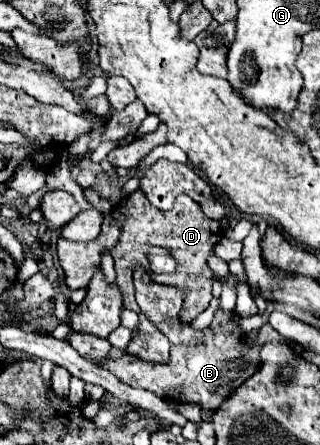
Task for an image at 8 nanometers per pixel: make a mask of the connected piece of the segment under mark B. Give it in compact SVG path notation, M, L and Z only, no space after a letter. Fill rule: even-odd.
M136 267L134 271L134 287L136 287L136 303L142 309L142 313L170 339L170 361L168 363L148 363L138 357L122 355L118 359L104 359L104 363L98 363L98 367L110 371L116 375L122 383L138 389L148 389L156 393L162 399L172 399L176 403L196 403L204 411L216 411L222 401L240 387L260 365L258 351L266 341L278 339L278 333L270 327L270 323L264 323L258 335L258 341L254 347L246 347L244 339L246 333L238 327L238 315L216 311L216 317L212 325L204 331L194 331L190 325L182 325L178 321L178 311L182 307L182 293L174 287L158 285L142 267Z

